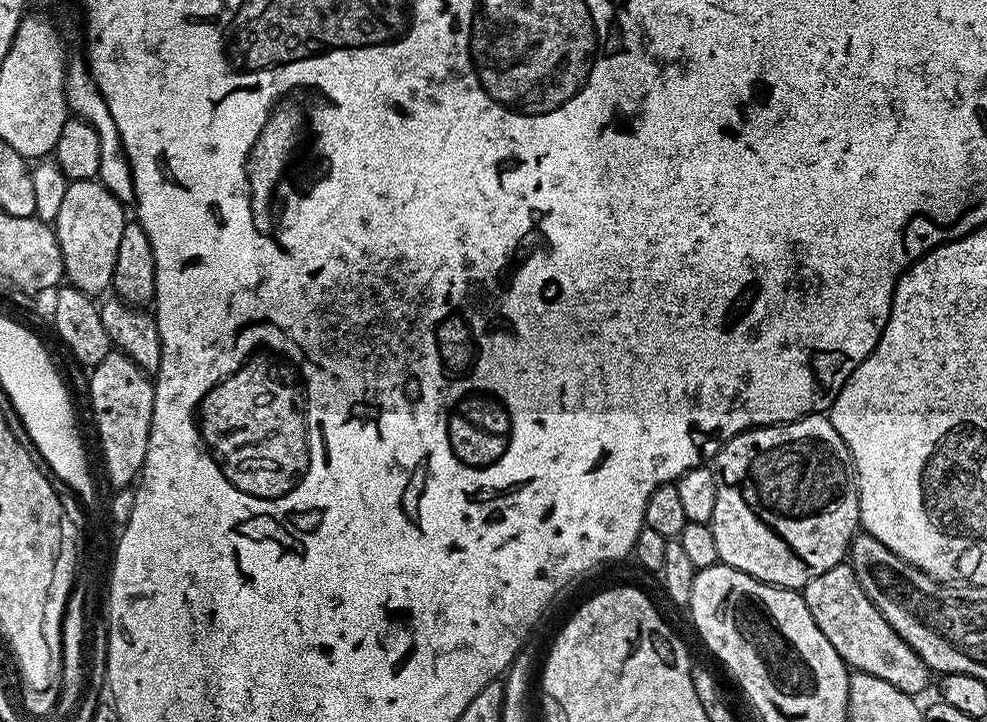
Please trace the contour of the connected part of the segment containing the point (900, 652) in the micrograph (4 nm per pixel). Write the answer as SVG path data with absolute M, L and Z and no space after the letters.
M842 562L826 570L826 574L818 574L818 578L804 585L802 595L806 606L810 606L810 614L814 614L814 622L818 622L818 630L830 638L830 646L838 650L849 669L874 674L874 678L898 686L898 690L913 698L927 690L930 670L926 662L922 662L920 655L897 634L894 626L882 618L878 606L870 602L866 590L858 582L851 563Z

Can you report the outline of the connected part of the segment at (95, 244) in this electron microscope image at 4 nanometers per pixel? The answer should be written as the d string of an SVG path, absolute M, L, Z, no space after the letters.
M99 179L71 181L54 223L67 283L89 294L111 289L114 258L118 258L118 241L126 223L119 198L100 183Z

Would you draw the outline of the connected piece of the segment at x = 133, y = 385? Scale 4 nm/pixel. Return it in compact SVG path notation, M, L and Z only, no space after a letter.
M115 350L108 352L106 358L102 358L102 362L91 369L89 376L92 377L88 380L88 396L92 399L96 432L100 435L104 472L113 489L129 487L139 477L148 449L156 393L153 377L141 370L126 354Z

